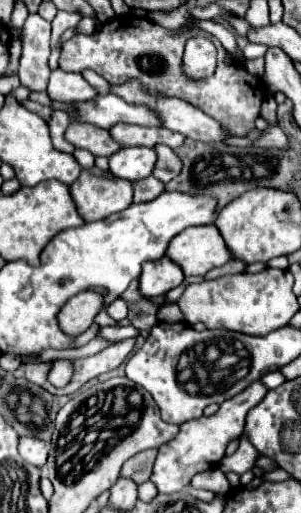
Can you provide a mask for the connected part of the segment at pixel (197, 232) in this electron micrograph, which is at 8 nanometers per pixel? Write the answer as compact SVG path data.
M203 225L203 227L191 227L185 229L183 233L179 233L179 237L175 237L165 253L167 257L175 259L175 263L181 265L185 275L205 275L207 271L211 271L213 267L221 267L227 261L231 261L231 253L219 233L219 229L215 225Z

